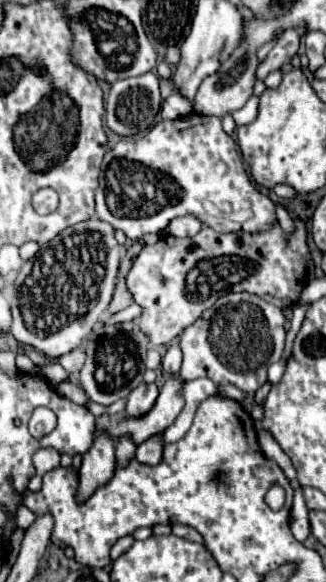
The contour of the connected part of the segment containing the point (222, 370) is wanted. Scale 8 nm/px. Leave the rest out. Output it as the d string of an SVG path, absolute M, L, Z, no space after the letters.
M233 292L219 298L209 310L205 310L205 314L201 314L197 322L185 328L179 336L179 344L183 350L183 366L179 372L181 380L187 382L187 380L207 376L215 384L233 384L239 390L253 394L259 386L267 382L267 368L281 358L283 346L285 346L285 322L287 322L287 316L283 308L273 306L255 294Z

